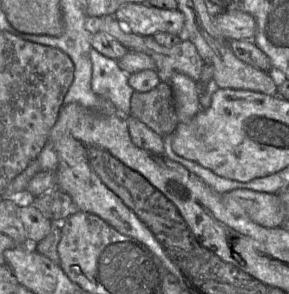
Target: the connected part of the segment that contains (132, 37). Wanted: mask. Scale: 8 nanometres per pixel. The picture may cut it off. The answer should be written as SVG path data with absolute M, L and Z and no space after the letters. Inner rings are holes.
M113 16L90 18L87 22L87 28L92 34L95 32L106 33L107 35L120 42L128 50L139 51L149 55L155 62L155 71L160 77L161 81L165 82L166 84L170 85L171 77L176 72L183 73L189 76L196 83L201 77L202 69L205 62L203 61L196 47L190 40L182 40L175 46L165 47L155 42L153 37L144 37L132 33Z

